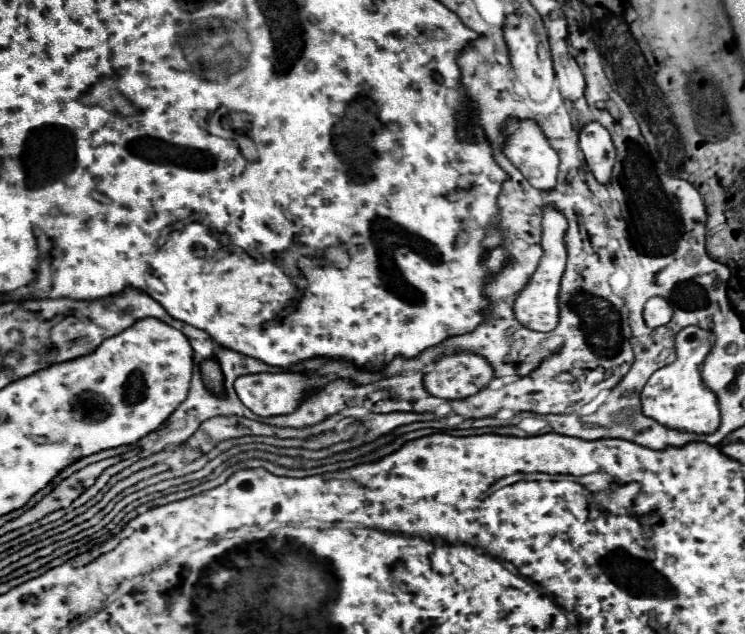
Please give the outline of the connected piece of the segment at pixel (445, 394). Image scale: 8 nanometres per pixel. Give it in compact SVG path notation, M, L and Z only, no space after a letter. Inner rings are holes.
M447 353L423 377L425 391L441 399L465 399L495 377L491 363L477 353Z

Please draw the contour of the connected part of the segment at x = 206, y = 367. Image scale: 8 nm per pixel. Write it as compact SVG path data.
M208 359L200 364L202 379L206 387L215 393L223 391L224 377L220 366L215 359Z

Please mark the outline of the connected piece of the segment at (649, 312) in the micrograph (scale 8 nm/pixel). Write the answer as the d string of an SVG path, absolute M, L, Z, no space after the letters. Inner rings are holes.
M663 297L649 299L643 309L643 319L645 319L647 327L651 327L651 329L667 325L671 319L671 305Z

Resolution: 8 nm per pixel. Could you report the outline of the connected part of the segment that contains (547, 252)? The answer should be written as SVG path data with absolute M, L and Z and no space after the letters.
M545 207L545 217L543 217L543 257L541 263L537 267L537 271L531 275L531 281L523 287L523 293L519 293L519 297L515 299L515 319L523 325L523 327L535 327L535 331L541 333L549 333L557 327L559 321L559 307L557 307L557 293L559 293L559 281L565 269L565 235L567 229L567 219L555 211L553 207Z

